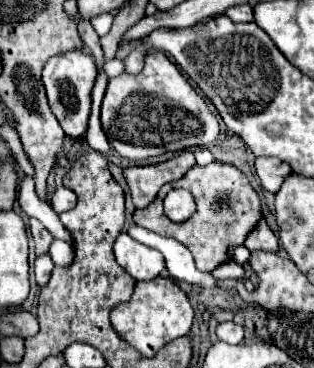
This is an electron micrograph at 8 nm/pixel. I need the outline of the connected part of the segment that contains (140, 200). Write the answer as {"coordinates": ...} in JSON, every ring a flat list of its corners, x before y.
{"coordinates":[[183,151,181,155,147,167,127,167,125,179,129,183,129,189,133,193,133,205,137,209,147,207,159,193,159,189,165,183,177,181,195,165,195,157,191,151]]}

